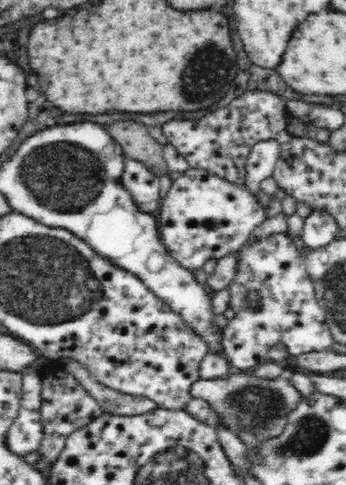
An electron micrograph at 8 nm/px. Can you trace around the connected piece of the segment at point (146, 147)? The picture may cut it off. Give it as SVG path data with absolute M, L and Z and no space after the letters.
M108 125L106 131L116 139L123 156L140 161L150 168L157 176L170 173L163 157L164 146L159 144L152 135L140 125Z

